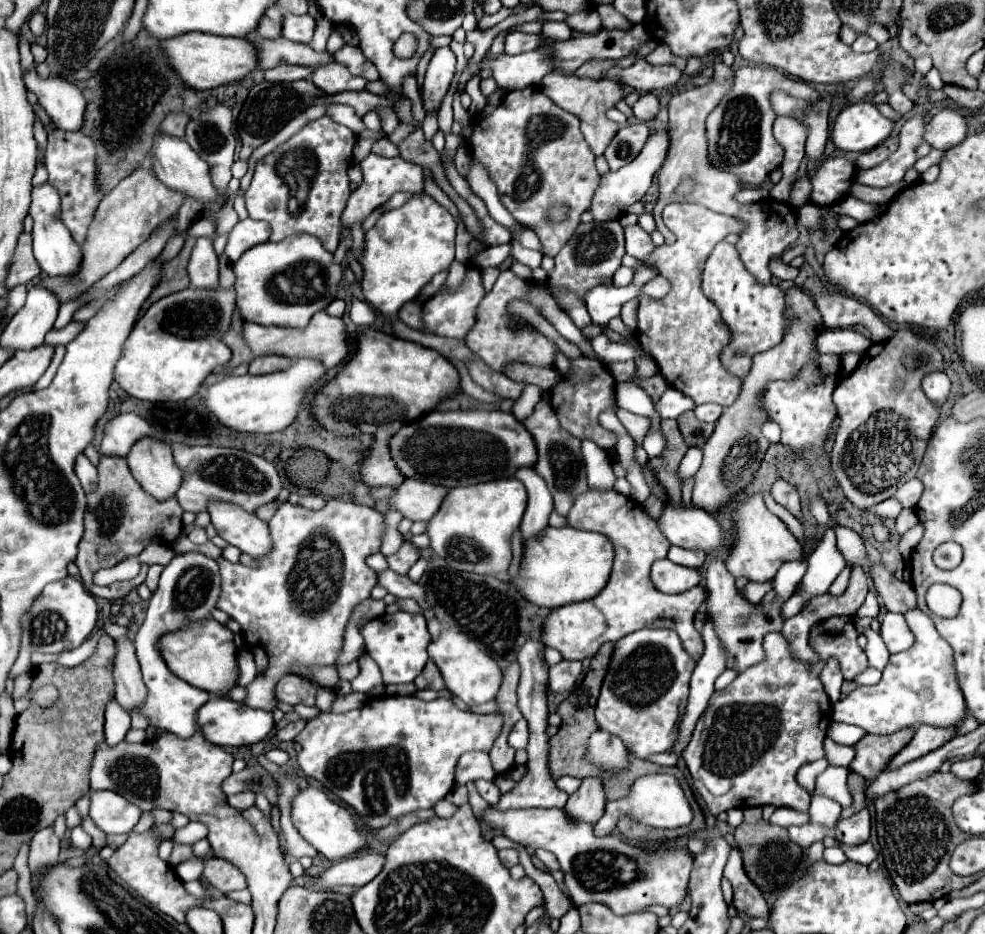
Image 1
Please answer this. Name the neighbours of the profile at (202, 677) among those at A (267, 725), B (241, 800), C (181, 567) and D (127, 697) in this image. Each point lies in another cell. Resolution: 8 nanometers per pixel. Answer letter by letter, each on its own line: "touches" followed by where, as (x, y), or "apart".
A: touches (218, 696)
B: apart
C: touches (167, 663)
D: apart

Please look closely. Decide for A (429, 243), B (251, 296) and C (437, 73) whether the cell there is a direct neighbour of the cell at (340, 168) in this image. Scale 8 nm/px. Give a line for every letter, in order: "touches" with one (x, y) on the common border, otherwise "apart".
A: apart
B: touches (307, 234)
C: apart

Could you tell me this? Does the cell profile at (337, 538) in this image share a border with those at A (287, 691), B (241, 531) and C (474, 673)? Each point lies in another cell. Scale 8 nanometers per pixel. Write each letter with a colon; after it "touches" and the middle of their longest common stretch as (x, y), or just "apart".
A: touches (278, 682)
B: touches (272, 541)
C: apart

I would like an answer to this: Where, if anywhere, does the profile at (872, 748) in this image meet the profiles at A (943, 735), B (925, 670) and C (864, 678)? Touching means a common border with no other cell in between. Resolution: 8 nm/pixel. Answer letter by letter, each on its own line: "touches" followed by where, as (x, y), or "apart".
A: touches (901, 749)
B: touches (892, 732)
C: apart

